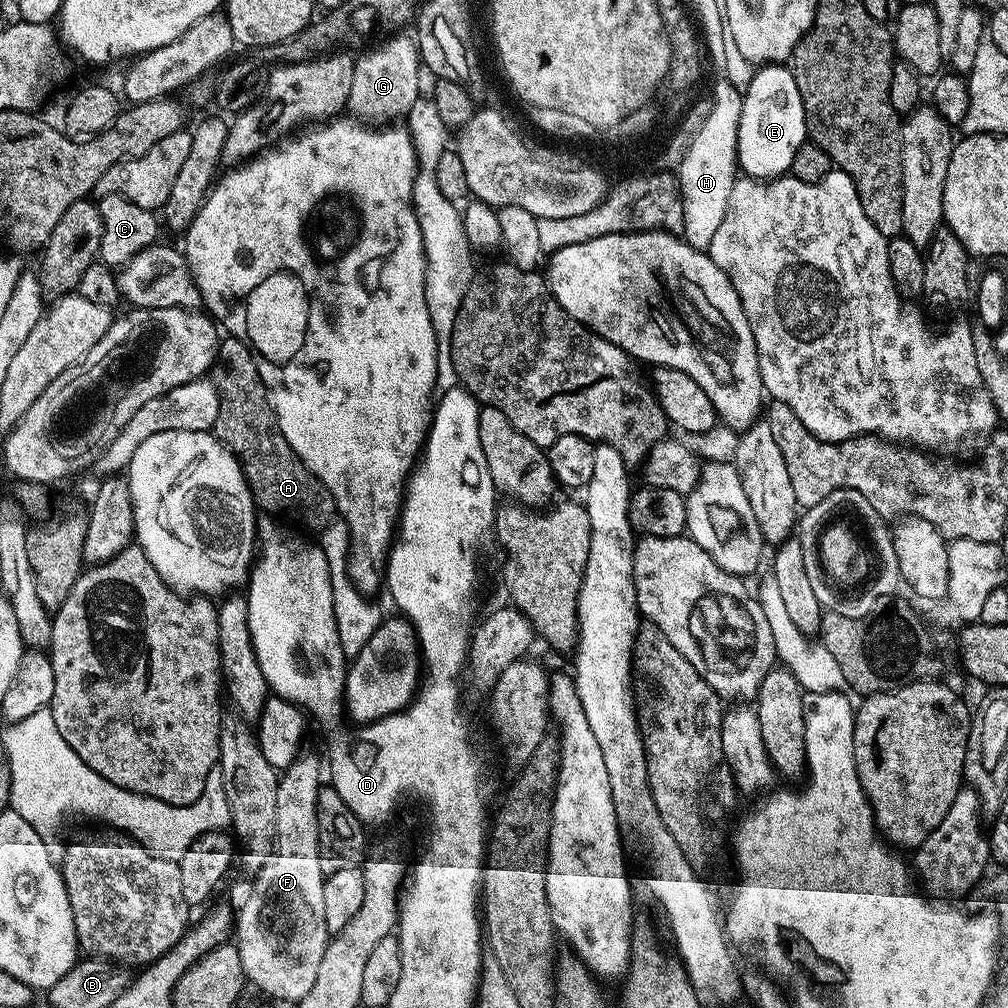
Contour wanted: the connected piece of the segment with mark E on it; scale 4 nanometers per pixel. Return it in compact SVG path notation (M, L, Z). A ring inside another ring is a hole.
M765 64L757 67L753 80L743 91L742 122L738 122L736 163L745 177L767 182L789 171L798 146L808 140L806 114L798 82L794 82L791 67L784 64Z

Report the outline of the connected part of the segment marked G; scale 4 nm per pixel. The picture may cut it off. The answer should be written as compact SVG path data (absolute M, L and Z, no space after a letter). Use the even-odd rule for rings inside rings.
M392 34L389 40L373 46L369 52L355 57L354 82L350 85L350 98L347 111L353 117L363 118L368 122L384 122L389 116L389 121L396 122L399 118L407 117L410 106L421 99L420 60L417 42L411 35Z

